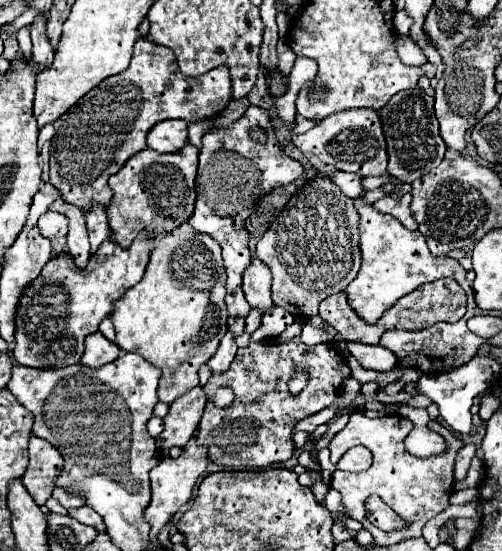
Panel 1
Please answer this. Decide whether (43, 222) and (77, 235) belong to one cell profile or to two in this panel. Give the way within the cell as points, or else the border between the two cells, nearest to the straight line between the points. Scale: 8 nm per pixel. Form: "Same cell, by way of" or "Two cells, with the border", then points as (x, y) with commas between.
Two cells, with the border (49, 210), (57, 211), (58, 213), (61, 213), (62, 215), (65, 215), (67, 217), (67, 250)

